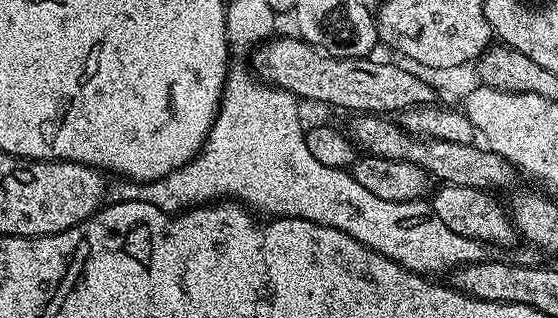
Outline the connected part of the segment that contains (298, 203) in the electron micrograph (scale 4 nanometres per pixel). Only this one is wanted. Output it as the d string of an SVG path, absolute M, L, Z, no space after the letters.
M229 76L224 85L224 97L220 100L220 112L204 141L204 147L196 158L166 175L153 181L130 181L116 179L104 192L105 202L109 205L141 201L158 207L169 215L182 213L197 205L206 205L217 199L235 199L239 204L260 215L273 217L301 217L326 227L334 227L338 231L346 231L358 243L386 255L386 259L394 259L402 267L421 275L447 274L462 265L478 263L485 260L485 246L469 237L460 237L452 233L434 215L431 204L427 200L391 201L378 199L371 191L352 177L348 169L326 167L326 163L318 163L314 155L310 155L310 147L306 147L306 125L300 122L298 98L285 89L275 88L263 80L252 77Z

